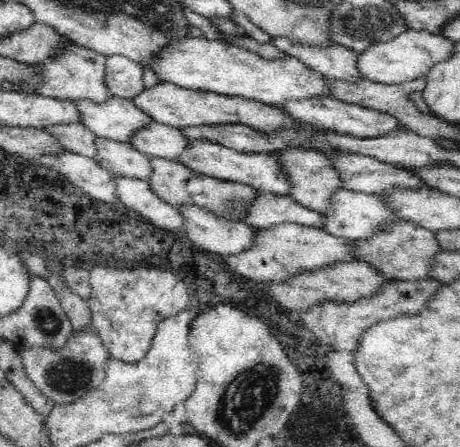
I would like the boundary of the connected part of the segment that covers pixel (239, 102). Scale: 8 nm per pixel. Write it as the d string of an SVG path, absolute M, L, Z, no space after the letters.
M160 82L154 87L143 88L143 91L132 97L132 102L136 109L140 109L152 121L177 128L205 124L245 123L257 130L272 132L281 126L303 126L288 115L284 115L280 109L274 109L274 106L257 100L212 91L185 89L169 82Z

